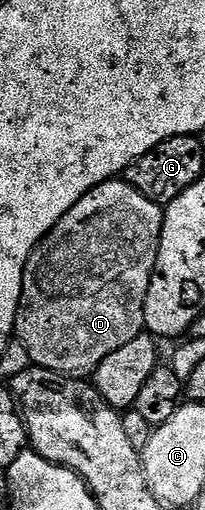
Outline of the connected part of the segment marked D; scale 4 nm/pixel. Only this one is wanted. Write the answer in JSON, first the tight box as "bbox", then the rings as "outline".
{"bbox":[16,178,164,379],"outline":[[[125,178],[109,179],[106,183],[101,183],[93,187],[64,217],[55,227],[50,230],[46,238],[38,244],[38,248],[30,254],[30,260],[26,262],[24,269],[24,285],[22,286],[22,300],[18,306],[18,322],[16,324],[16,338],[22,342],[24,349],[28,349],[28,357],[35,367],[43,367],[52,373],[70,375],[74,379],[86,379],[93,376],[94,370],[108,357],[108,353],[116,353],[116,349],[128,345],[128,341],[136,341],[136,337],[146,331],[144,321],[144,301],[148,297],[150,282],[158,269],[158,254],[160,253],[160,237],[162,236],[162,226],[164,225],[163,204],[152,201],[144,197],[126,182]]]}

